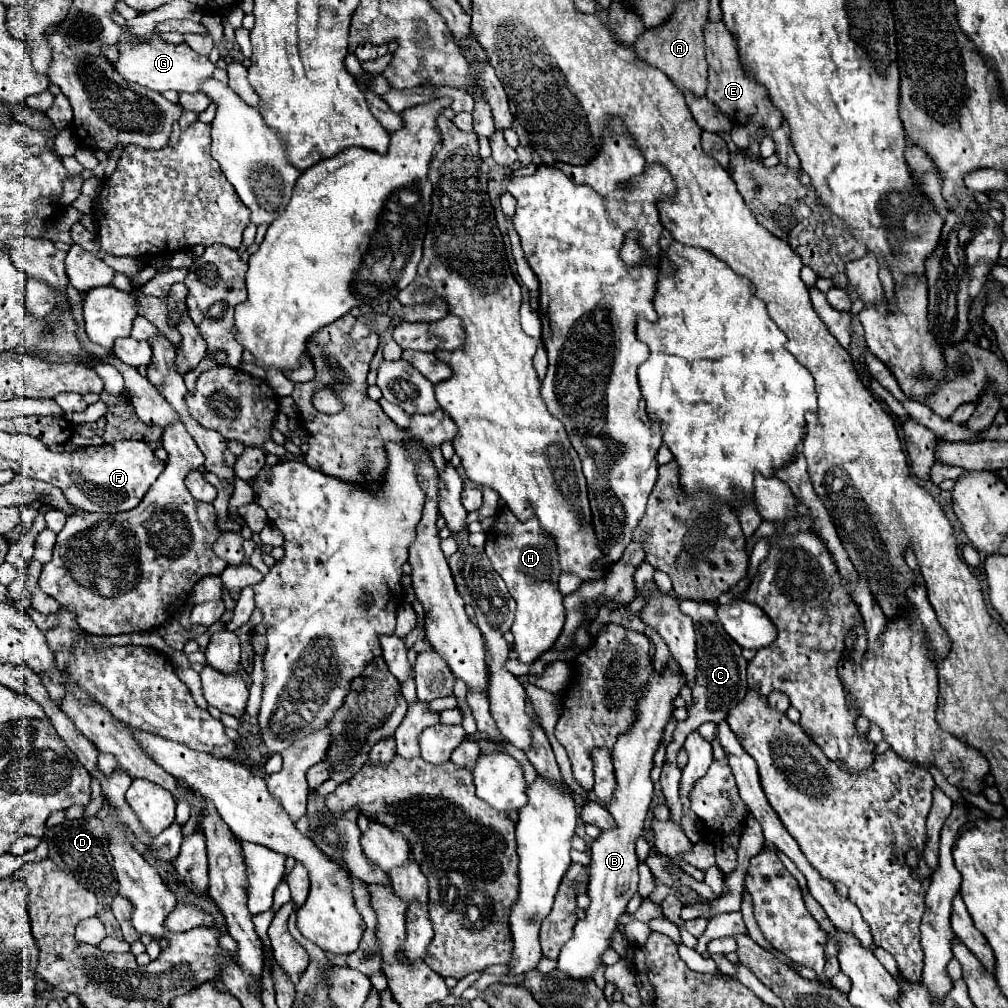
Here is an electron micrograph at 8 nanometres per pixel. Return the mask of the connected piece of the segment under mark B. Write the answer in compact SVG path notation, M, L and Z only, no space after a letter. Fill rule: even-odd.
M663 667L663 671L653 669L649 683L645 685L643 697L637 701L637 715L633 725L627 733L621 733L617 737L617 745L613 747L617 787L613 791L613 801L609 801L605 807L615 819L615 829L601 831L601 835L591 845L591 881L587 889L591 905L587 909L587 919L577 923L573 939L563 945L557 959L557 967L569 971L569 975L573 975L575 979L591 977L595 967L601 965L601 955L609 949L611 935L617 929L617 919L625 913L629 899L637 891L639 861L635 855L635 841L643 833L643 825L653 799L653 781L649 777L653 767L653 755L663 741L665 727L673 717L673 699L679 695L683 685L687 685L683 671L673 671L671 667Z

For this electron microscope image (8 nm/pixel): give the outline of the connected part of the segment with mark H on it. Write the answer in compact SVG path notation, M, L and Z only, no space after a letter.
M499 501L495 525L487 531L487 535L485 555L489 557L501 579L507 583L511 597L517 601L517 613L511 627L511 633L515 637L513 649L517 651L519 661L533 663L541 653L549 651L555 645L565 623L563 595L557 589L561 575L557 545L553 543L553 537L549 537L549 533L543 531L543 527L537 523L537 517L517 521L517 517L509 513L509 507L505 507L503 501Z

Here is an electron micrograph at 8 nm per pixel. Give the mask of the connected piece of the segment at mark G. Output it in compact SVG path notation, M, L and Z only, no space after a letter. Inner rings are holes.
M147 33L147 35L137 35L131 39L131 43L123 43L119 47L119 59L117 63L113 63L113 67L117 69L117 73L127 79L127 81L133 81L133 83L139 83L147 89L153 89L153 91L167 91L167 89L173 89L177 93L195 93L195 91L201 91L201 81L209 79L213 75L213 63L195 53L185 41L175 45L175 43L167 43L161 39L159 33Z

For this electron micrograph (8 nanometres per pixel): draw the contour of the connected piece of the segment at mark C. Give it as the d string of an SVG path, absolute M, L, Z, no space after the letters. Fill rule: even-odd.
M683 601L679 603L681 611L685 615L689 615L693 619L695 625L695 633L697 633L697 673L695 673L695 683L691 687L691 695L693 701L687 707L689 717L685 721L677 721L677 727L673 731L673 741L667 745L667 753L665 753L665 763L663 763L663 773L661 773L661 791L667 799L667 805L671 809L671 817L675 823L681 821L681 801L679 801L679 779L681 779L681 769L677 767L677 753L685 743L685 737L689 731L697 729L701 723L705 721L721 721L727 717L727 711L737 705L747 691L747 677L745 677L745 669L747 669L747 661L741 655L741 647L725 633L725 629L721 627L715 609L717 603L699 603L699 601Z

